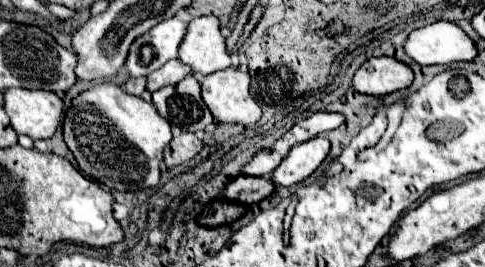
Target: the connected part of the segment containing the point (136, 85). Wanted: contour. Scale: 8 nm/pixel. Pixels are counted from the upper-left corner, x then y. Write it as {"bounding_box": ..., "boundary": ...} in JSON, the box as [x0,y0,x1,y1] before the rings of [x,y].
{"bounding_box":[125,76,147,96],"boundary":[[[141,76],[141,78],[129,78],[127,84],[125,84],[125,90],[127,90],[129,94],[141,96],[141,92],[145,90],[145,84],[147,84],[147,80],[145,80],[143,76]]]}

